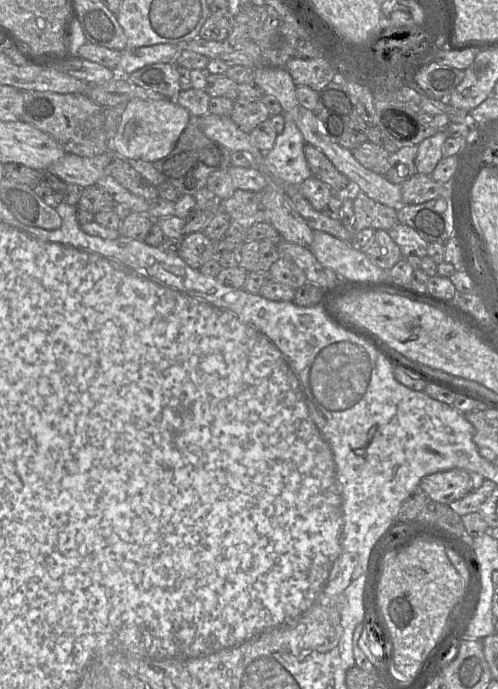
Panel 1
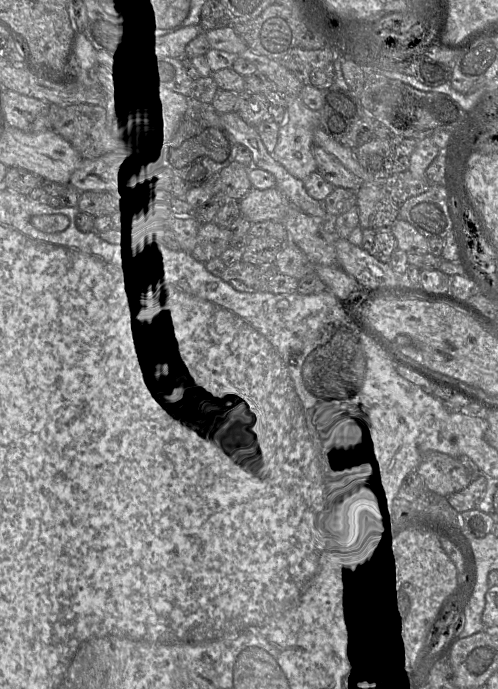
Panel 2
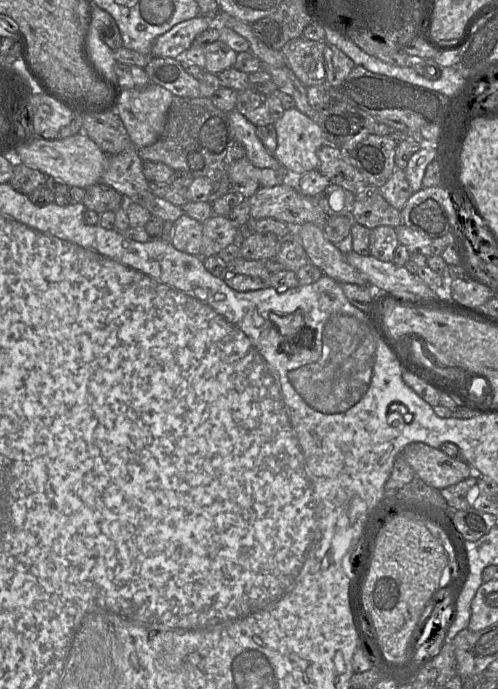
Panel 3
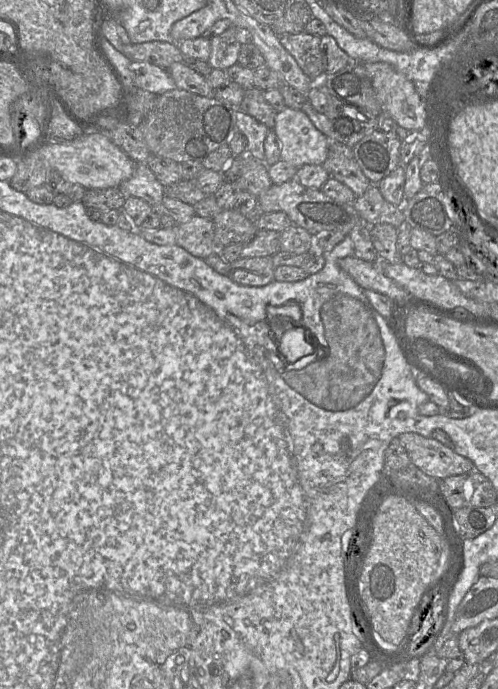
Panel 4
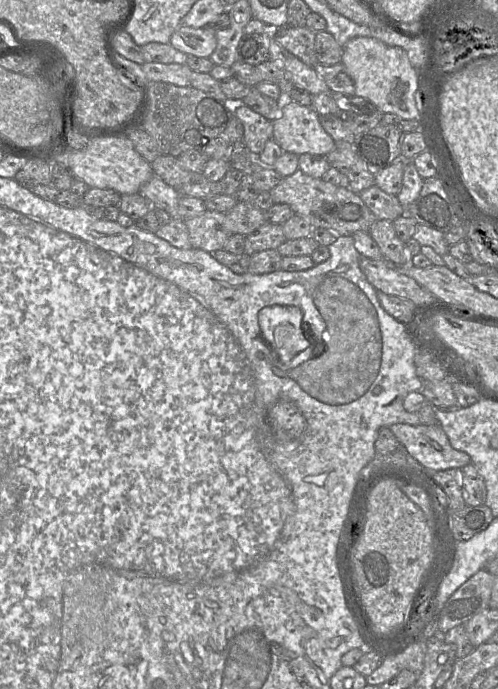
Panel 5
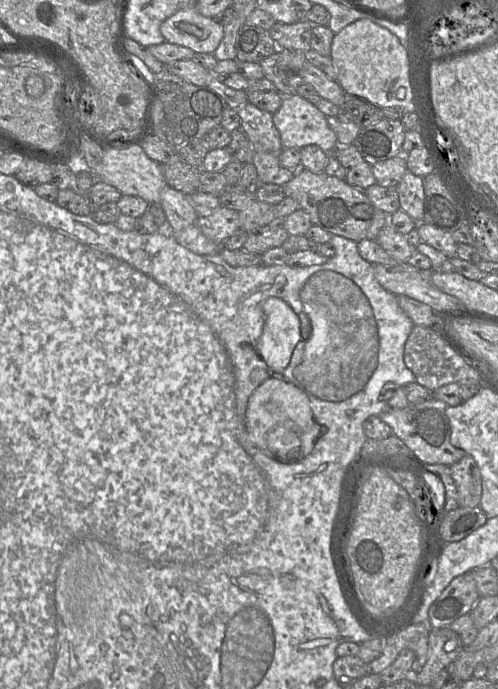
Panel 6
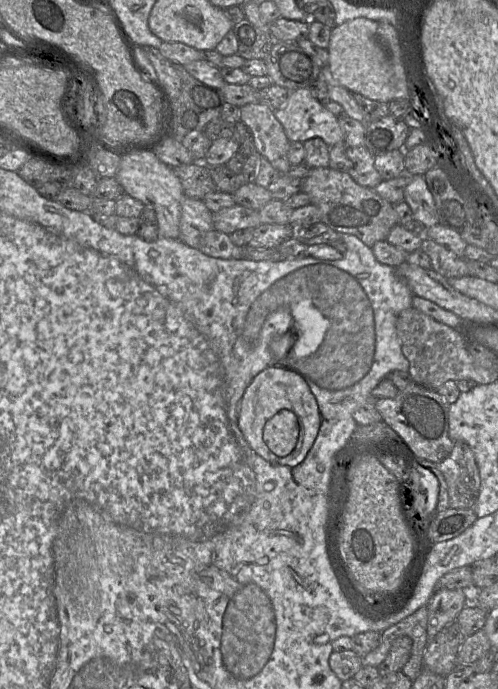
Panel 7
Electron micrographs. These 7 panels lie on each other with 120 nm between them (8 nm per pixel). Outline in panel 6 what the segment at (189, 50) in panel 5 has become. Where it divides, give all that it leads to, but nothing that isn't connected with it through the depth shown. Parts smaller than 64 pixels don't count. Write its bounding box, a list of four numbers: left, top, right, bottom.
[160,7,224,53]

